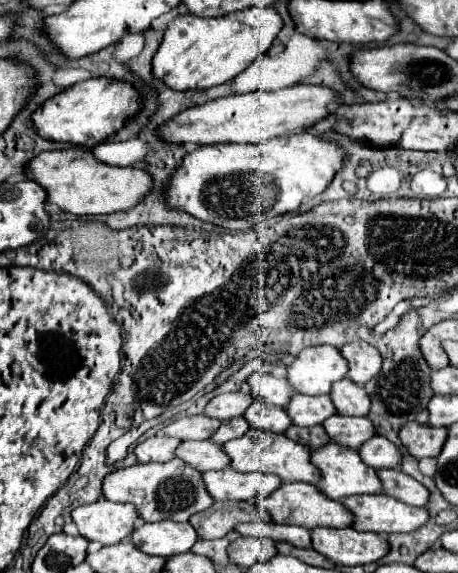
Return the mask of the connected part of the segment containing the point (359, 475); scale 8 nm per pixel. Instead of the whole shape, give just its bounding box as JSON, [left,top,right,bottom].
[311,442,383,500]

